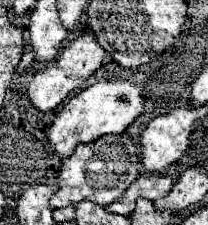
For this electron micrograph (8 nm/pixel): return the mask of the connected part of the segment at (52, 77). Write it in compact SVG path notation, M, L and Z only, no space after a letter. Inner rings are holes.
M85 32L81 36L77 36L75 40L67 42L67 46L61 50L61 54L43 70L39 70L27 92L29 92L29 100L31 104L37 108L37 110L43 110L43 112L49 112L53 108L57 108L75 88L79 88L95 70L99 70L103 66L103 60L107 58L107 52L99 46L97 38L93 32Z

